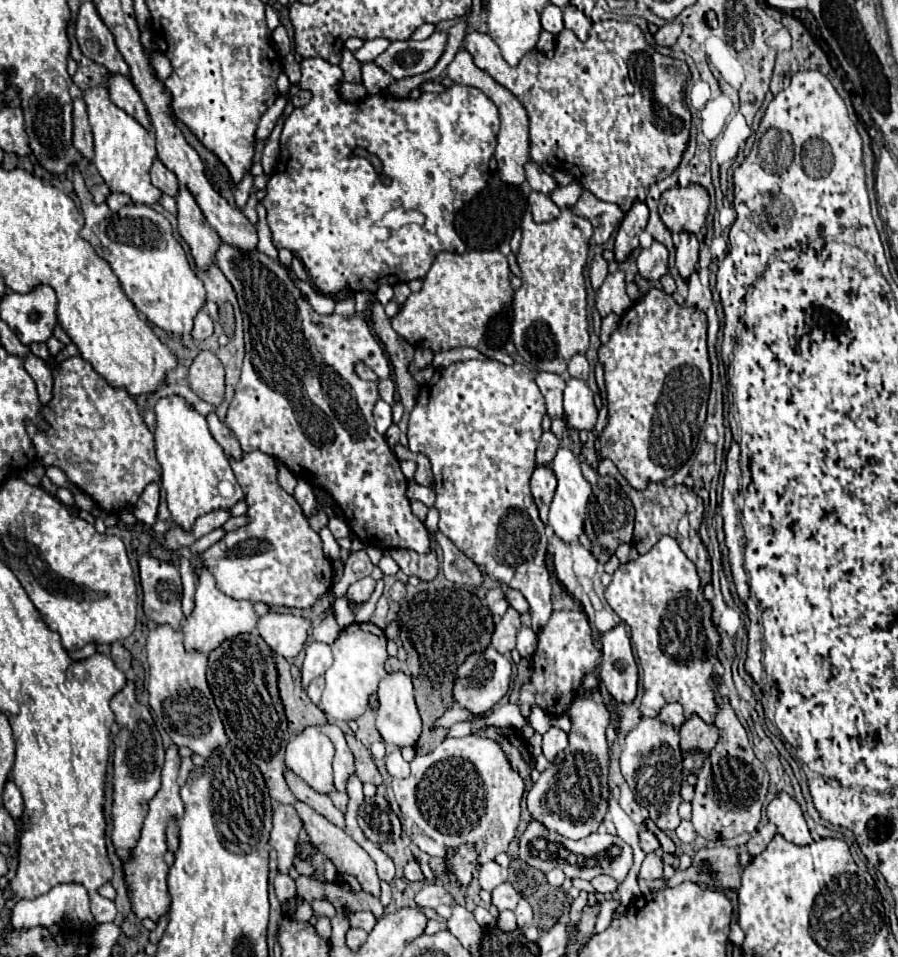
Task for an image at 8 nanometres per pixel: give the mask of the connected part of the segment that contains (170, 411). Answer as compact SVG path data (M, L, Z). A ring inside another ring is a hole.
M179 395L159 399L155 403L155 415L155 449L157 461L163 469L161 485L165 489L165 501L173 525L191 531L199 515L207 515L209 511L221 509L223 505L235 505L245 499L245 493L231 471L231 463L211 437L203 415L189 409L187 401Z

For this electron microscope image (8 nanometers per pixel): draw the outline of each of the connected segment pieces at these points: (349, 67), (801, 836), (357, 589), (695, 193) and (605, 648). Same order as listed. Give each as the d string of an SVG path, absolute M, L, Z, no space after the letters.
M349 49L343 51L339 67L343 69L343 73L345 73L343 79L345 79L347 83L361 83L361 67L363 67L363 63L355 59L353 51L349 51Z
M779 793L767 805L767 817L771 823L777 825L777 831L787 841L791 841L795 845L807 845L813 841L799 803L793 797L789 797L787 793Z
M363 577L363 579L359 579L357 583L353 583L353 585L349 587L347 599L353 601L353 603L369 601L373 589L375 589L375 579L373 579L373 577Z
M691 183L687 187L673 187L661 195L659 215L669 231L689 231L699 233L705 225L709 209L709 193Z
M623 625L601 637L601 679L617 703L631 705L637 695L637 665Z

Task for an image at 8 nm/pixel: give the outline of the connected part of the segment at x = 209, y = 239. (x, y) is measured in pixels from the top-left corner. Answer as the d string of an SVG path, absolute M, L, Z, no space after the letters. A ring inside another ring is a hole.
M179 187L177 193L177 221L179 221L179 233L191 247L191 255L199 269L207 269L213 263L213 255L221 245L219 235L215 235L215 229L203 219L203 211L199 211L199 205L195 203L195 197L187 187Z

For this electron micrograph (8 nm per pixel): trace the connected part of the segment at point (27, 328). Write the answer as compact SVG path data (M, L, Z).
M47 285L31 293L7 293L1 299L1 319L23 345L45 343L57 325L57 297Z

